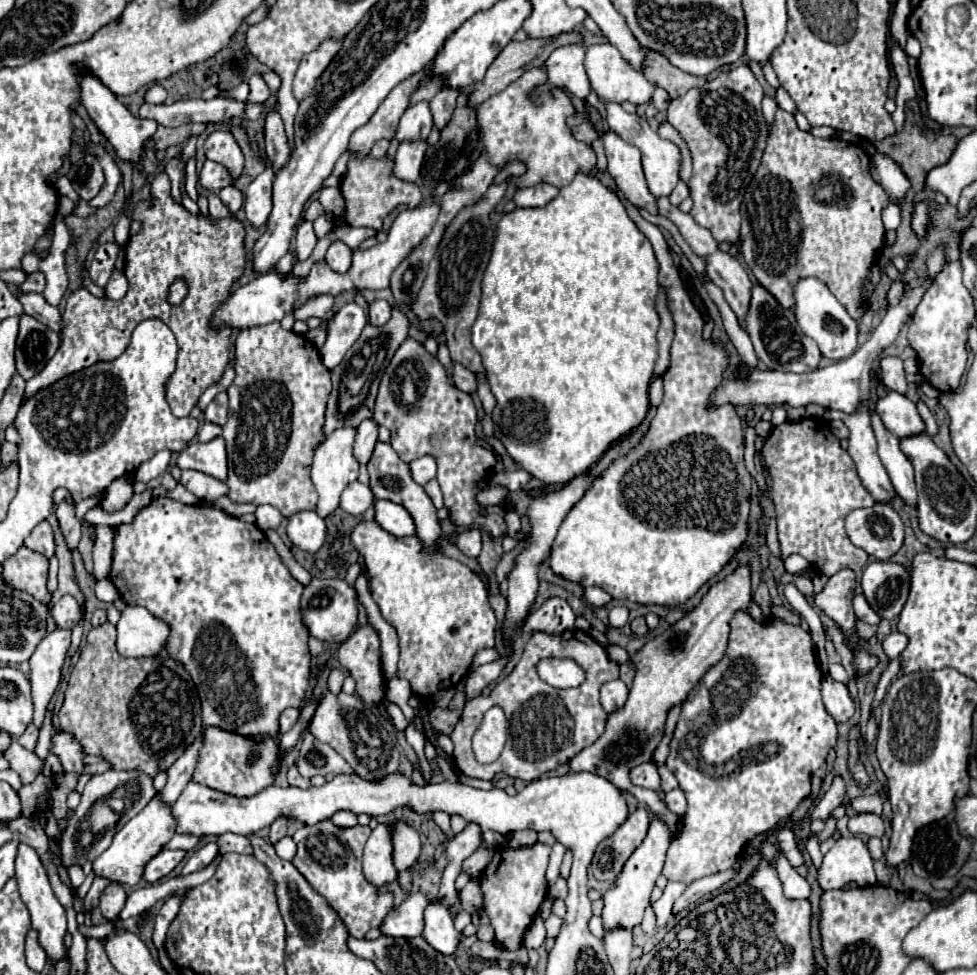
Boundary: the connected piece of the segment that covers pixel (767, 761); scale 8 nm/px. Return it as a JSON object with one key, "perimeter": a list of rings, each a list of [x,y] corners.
{"perimeter":[[[741,611],[735,613],[735,617],[731,621],[731,635],[729,635],[727,653],[715,667],[711,667],[701,677],[701,681],[687,695],[679,723],[677,723],[677,729],[675,729],[675,735],[673,735],[673,741],[671,741],[671,751],[669,751],[669,757],[667,757],[667,767],[673,771],[673,775],[679,781],[679,787],[683,789],[683,793],[687,797],[687,813],[683,815],[681,827],[677,829],[677,833],[671,839],[671,845],[669,845],[669,851],[667,851],[667,861],[665,861],[665,867],[663,867],[663,875],[669,881],[679,881],[679,883],[691,885],[697,879],[703,879],[707,875],[715,875],[719,871],[731,869],[733,863],[737,861],[737,857],[741,855],[743,845],[749,839],[777,827],[785,817],[789,817],[793,813],[793,809],[799,805],[799,801],[809,795],[813,771],[821,767],[821,763],[827,757],[827,751],[837,741],[837,723],[829,715],[829,711],[825,709],[823,699],[821,699],[821,691],[819,691],[821,679],[823,679],[823,673],[817,665],[817,657],[815,657],[815,651],[813,651],[813,641],[811,641],[809,631],[805,631],[803,627],[797,627],[797,625],[783,623],[781,619],[775,619],[775,617],[769,623],[759,625],[747,613],[741,613]]]}

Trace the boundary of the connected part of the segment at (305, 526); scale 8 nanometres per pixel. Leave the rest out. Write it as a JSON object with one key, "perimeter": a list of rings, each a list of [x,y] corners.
{"perimeter":[[[301,511],[289,519],[287,537],[295,547],[315,555],[327,541],[327,527],[315,511]]]}

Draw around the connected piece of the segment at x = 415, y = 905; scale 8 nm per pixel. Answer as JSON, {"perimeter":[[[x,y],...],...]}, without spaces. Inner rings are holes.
{"perimeter":[[[421,891],[409,893],[409,897],[395,907],[383,921],[381,931],[389,937],[419,937],[423,933],[423,911],[433,901]]]}

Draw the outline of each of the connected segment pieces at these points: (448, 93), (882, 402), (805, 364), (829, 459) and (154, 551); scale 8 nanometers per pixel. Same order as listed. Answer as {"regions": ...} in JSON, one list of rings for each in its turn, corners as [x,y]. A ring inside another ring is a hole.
{"regions":[[[[441,89],[431,101],[431,115],[433,115],[433,125],[441,131],[447,125],[447,119],[451,119],[453,111],[455,111],[455,101],[457,101],[459,91],[455,89]]],[[[891,391],[887,397],[877,399],[877,413],[881,413],[883,425],[899,439],[925,433],[925,421],[921,419],[917,405],[905,395]]],[[[753,283],[751,287],[751,307],[747,309],[745,319],[747,319],[745,331],[753,341],[759,361],[763,361],[767,369],[791,371],[791,373],[807,373],[817,369],[821,361],[821,351],[817,343],[803,335],[793,309],[781,307],[779,301],[765,287],[759,287],[759,283]]],[[[811,417],[799,423],[785,421],[773,427],[769,437],[765,439],[761,453],[773,477],[773,503],[777,511],[777,531],[779,531],[779,545],[783,557],[787,557],[789,553],[801,553],[819,573],[825,575],[835,575],[837,571],[841,571],[841,567],[863,569],[869,555],[849,541],[845,533],[845,517],[853,509],[875,505],[875,499],[863,487],[851,455],[845,449],[841,449],[839,439],[831,433],[827,421],[811,419]]],[[[153,499],[147,507],[143,507],[133,525],[119,525],[117,527],[117,539],[115,539],[115,551],[113,551],[113,567],[109,575],[121,593],[123,601],[127,605],[143,605],[149,609],[155,617],[167,621],[171,625],[171,635],[167,639],[167,651],[173,659],[181,661],[185,669],[191,673],[201,705],[203,705],[203,725],[215,725],[227,731],[235,731],[241,735],[249,735],[255,739],[261,739],[263,735],[277,735],[279,733],[279,715],[287,707],[299,707],[307,695],[309,689],[309,675],[311,675],[311,653],[307,647],[307,627],[303,623],[303,613],[299,607],[299,599],[303,593],[303,585],[289,573],[287,565],[275,551],[275,547],[267,541],[265,533],[253,525],[243,523],[239,519],[233,519],[221,509],[209,509],[201,505],[183,505],[173,499]]]]}

